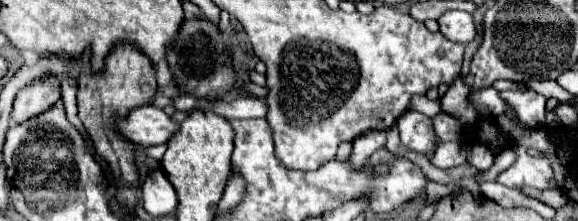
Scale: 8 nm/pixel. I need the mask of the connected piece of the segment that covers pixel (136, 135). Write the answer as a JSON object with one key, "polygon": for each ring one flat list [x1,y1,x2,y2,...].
{"polygon":[[141,106,135,108,125,122,119,122,119,132,125,138,131,138,135,144,143,146,157,146,157,144,167,144,169,138,179,130,179,124,171,120,161,108,157,106]]}

